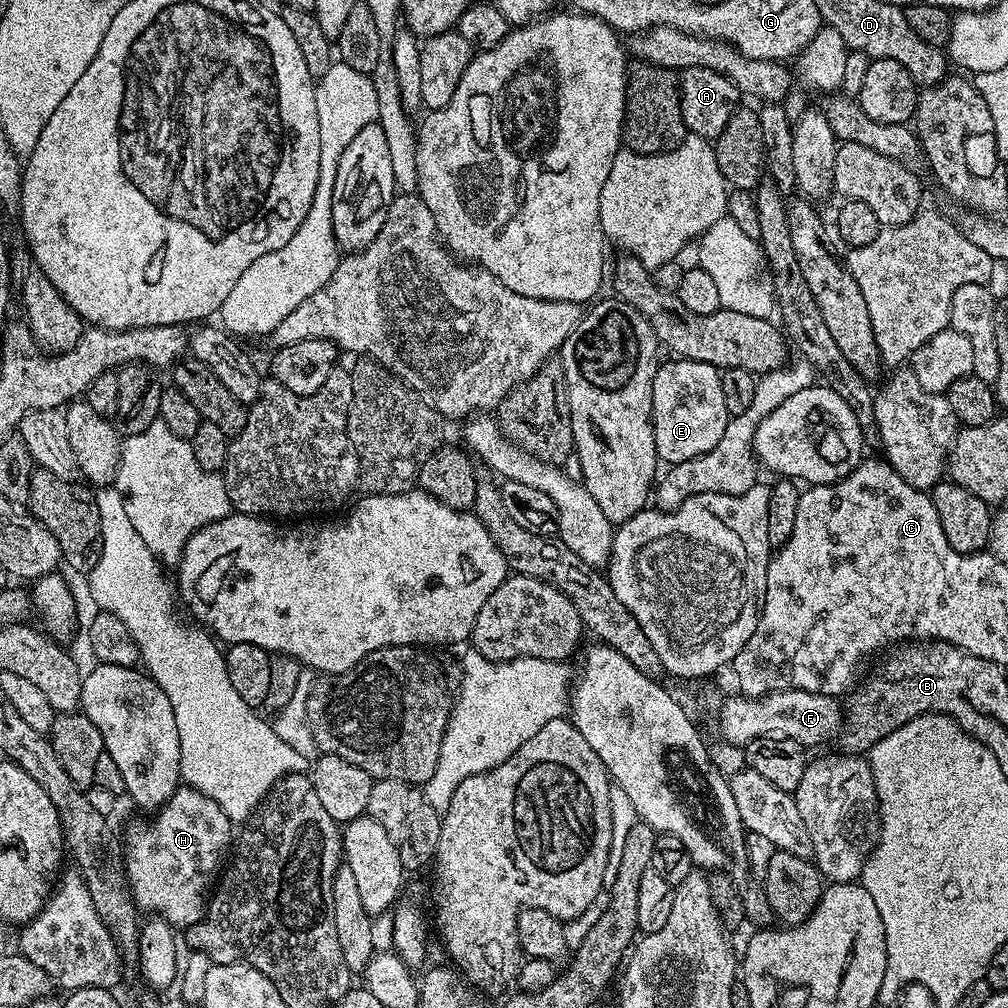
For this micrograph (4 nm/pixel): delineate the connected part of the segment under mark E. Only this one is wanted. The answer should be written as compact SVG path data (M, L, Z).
M679 358L669 359L669 364L661 363L654 374L652 383L652 429L656 443L656 455L665 465L678 462L690 462L690 458L698 458L706 454L706 450L714 450L718 446L722 434L730 419L726 410L726 401L722 399L721 369L710 366L706 362L694 362Z

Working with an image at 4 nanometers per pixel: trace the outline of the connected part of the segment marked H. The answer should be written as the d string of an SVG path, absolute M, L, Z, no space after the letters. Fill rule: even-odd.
M187 786L178 787L151 818L153 820L149 824L130 825L128 833L122 836L122 844L126 849L128 884L132 888L137 909L149 908L149 913L168 921L173 929L187 930L204 917L214 881L222 868L220 859L223 858L224 851L226 856L234 840L234 821L224 813L222 806L218 806L218 802L214 802L197 788Z

